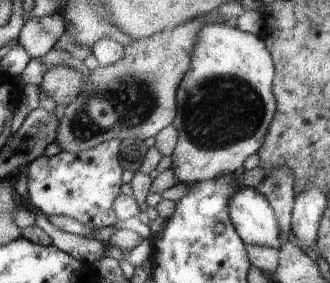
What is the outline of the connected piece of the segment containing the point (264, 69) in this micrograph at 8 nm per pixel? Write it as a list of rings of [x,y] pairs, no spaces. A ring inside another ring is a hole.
[[[225,22],[209,23],[203,25],[203,29],[197,33],[192,48],[192,63],[176,92],[179,111],[172,123],[177,128],[178,140],[171,155],[171,168],[176,173],[179,183],[185,183],[187,186],[197,181],[233,175],[243,169],[245,159],[258,153],[261,145],[267,140],[274,112],[274,63],[265,42],[258,34],[243,32],[237,26]]]

